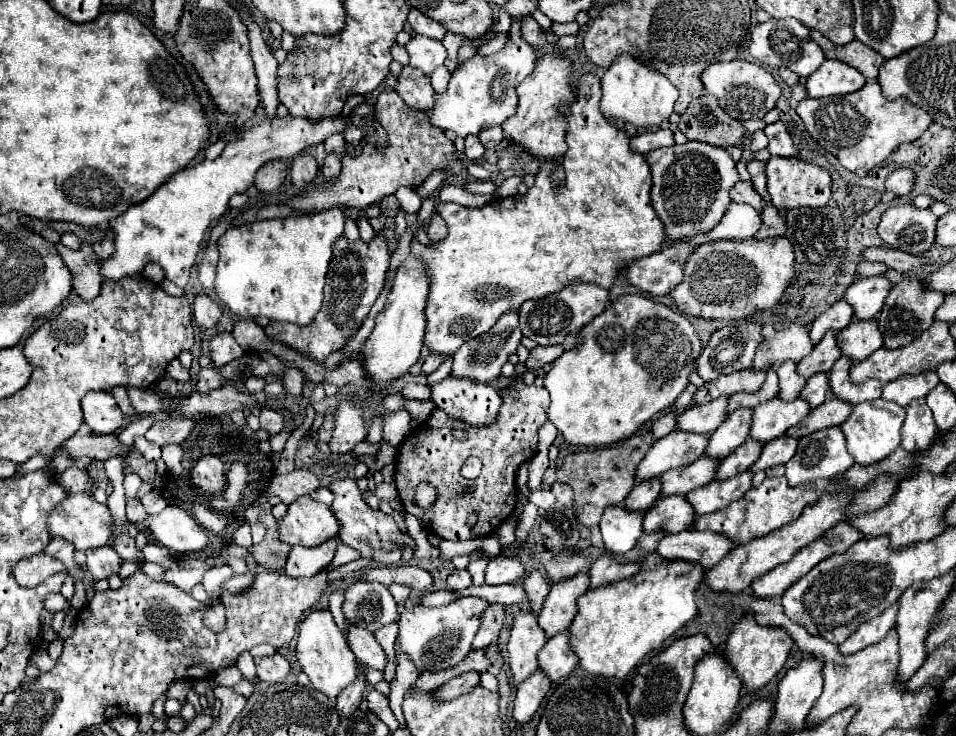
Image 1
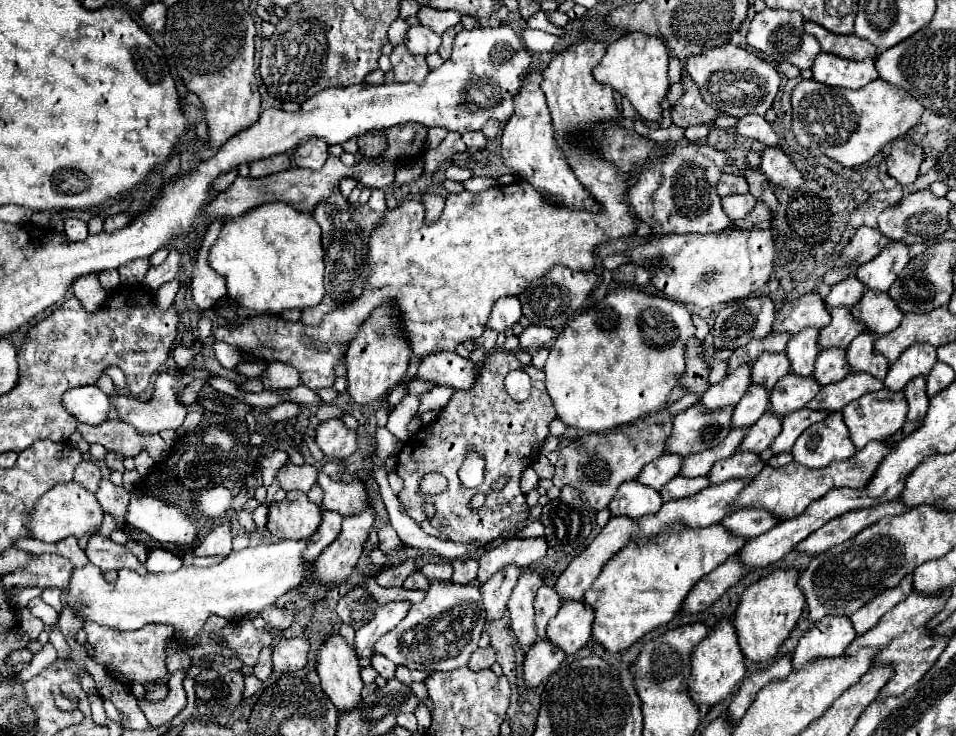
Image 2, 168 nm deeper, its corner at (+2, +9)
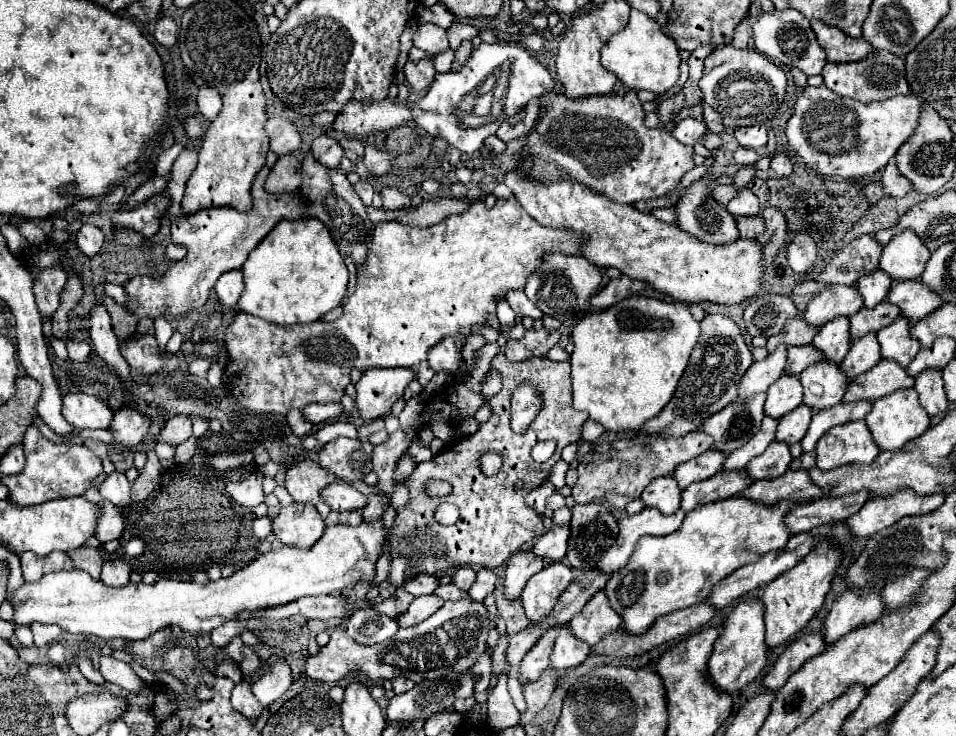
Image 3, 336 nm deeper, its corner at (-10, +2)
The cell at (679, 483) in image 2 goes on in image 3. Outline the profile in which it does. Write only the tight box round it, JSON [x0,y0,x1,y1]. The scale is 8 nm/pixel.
[681,470,751,512]

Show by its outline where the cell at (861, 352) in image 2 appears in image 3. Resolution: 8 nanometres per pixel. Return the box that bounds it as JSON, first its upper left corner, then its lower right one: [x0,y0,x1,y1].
[877,316,921,366]

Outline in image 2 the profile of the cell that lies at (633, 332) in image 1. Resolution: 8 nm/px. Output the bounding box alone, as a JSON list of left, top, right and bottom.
[547,287,695,431]

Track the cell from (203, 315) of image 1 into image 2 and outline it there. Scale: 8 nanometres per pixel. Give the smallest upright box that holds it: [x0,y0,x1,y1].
[191,219,227,311]

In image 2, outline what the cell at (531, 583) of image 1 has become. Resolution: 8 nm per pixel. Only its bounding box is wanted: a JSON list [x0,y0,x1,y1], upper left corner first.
[535,585,561,639]

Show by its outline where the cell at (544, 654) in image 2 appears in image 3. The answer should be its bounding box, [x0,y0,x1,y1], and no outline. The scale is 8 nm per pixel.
[551,626,591,670]

